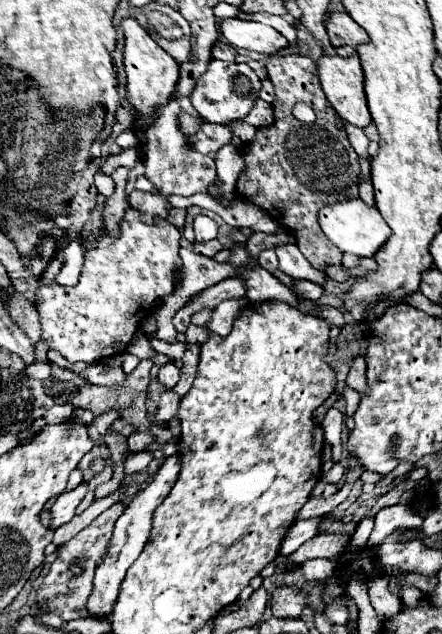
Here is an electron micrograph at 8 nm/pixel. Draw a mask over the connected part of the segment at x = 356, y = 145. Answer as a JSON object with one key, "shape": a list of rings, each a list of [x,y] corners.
{"shape":[[[346,124],[346,134],[348,134],[348,140],[350,140],[352,148],[356,150],[356,154],[358,154],[360,158],[368,158],[366,148],[368,148],[368,142],[370,142],[370,140],[368,140],[366,134],[362,132],[362,128],[352,126],[352,124]]]}

